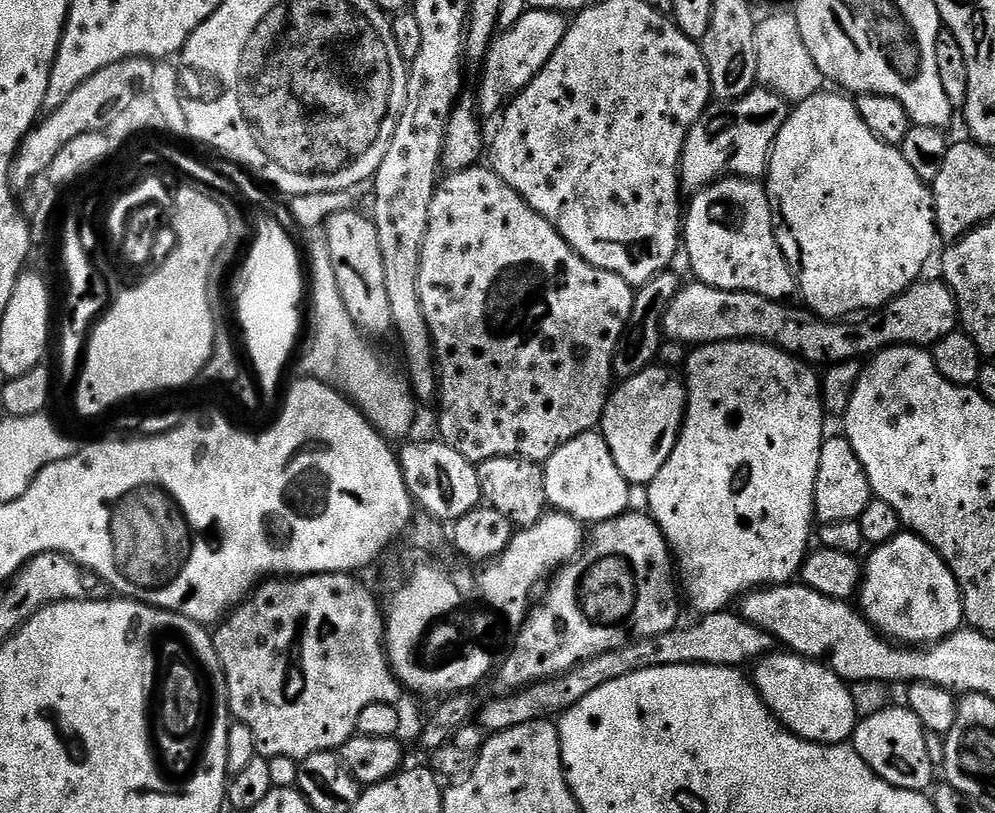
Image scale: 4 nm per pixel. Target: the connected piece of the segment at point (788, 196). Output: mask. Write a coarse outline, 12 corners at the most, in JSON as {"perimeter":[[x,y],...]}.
{"perimeter":[[855,99],[799,101],[766,187],[807,311],[925,275],[931,187]]}

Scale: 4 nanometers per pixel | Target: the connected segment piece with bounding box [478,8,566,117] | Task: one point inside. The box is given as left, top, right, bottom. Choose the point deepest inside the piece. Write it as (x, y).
(516, 55)

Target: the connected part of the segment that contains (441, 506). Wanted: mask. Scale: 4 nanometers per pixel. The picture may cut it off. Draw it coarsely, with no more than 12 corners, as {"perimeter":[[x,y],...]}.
{"perimeter":[[439,438],[405,443],[413,501],[455,522],[481,507],[477,465]]}

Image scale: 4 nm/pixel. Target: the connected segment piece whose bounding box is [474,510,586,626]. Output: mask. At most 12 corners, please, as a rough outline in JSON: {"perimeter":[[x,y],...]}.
{"perimeter":[[549,511],[519,529],[475,587],[513,626],[532,591],[579,556],[585,525]]}

